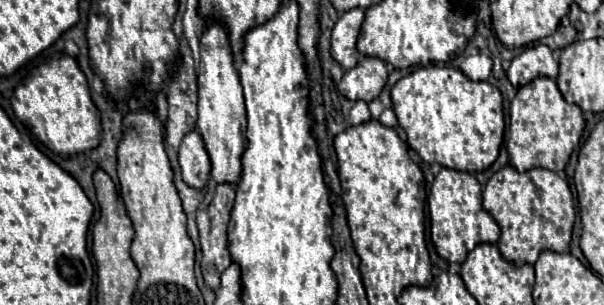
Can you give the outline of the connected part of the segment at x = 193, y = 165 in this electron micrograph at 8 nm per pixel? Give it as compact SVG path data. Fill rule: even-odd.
M190 131L184 135L178 155L184 181L192 187L206 187L210 179L210 157L198 131Z

